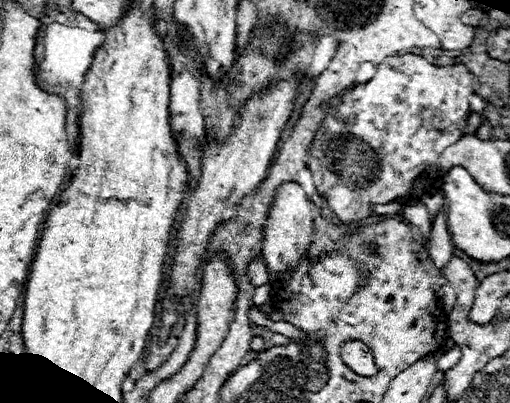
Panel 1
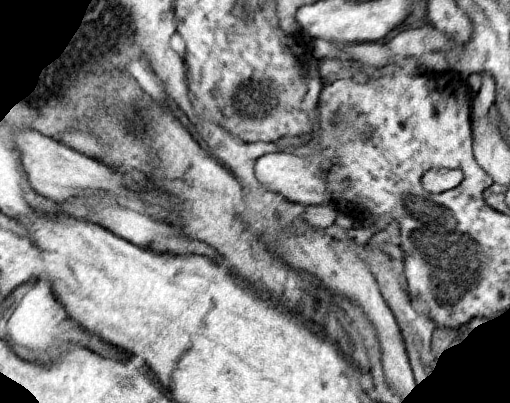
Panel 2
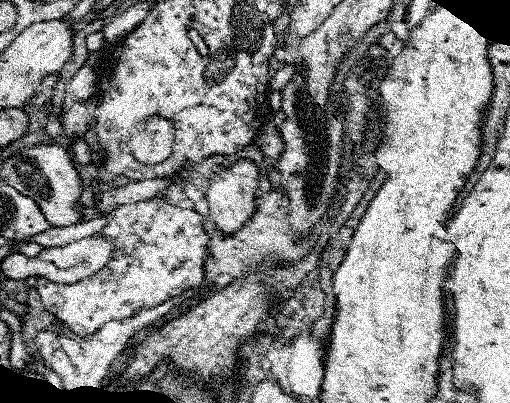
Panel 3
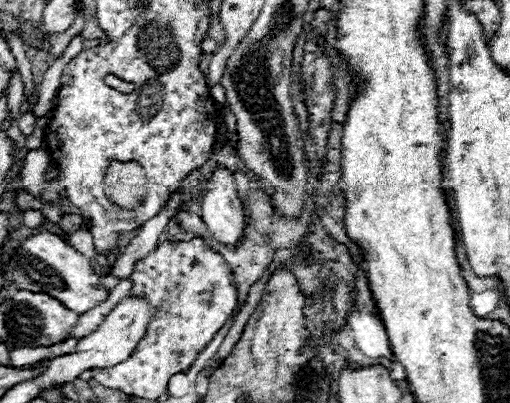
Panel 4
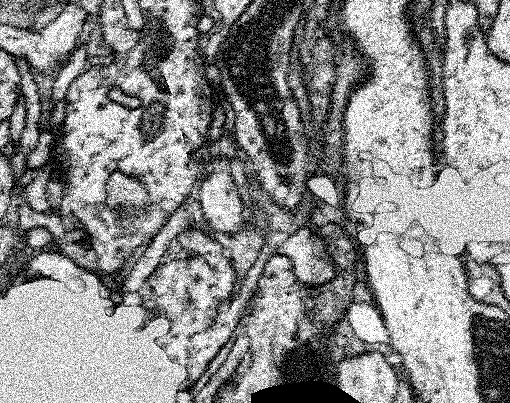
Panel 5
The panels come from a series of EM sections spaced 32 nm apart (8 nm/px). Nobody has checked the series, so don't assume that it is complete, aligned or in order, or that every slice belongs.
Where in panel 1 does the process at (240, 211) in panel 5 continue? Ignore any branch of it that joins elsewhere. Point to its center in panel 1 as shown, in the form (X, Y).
(288, 226)

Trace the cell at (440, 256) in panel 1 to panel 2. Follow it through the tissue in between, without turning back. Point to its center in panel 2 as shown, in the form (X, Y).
(370, 54)

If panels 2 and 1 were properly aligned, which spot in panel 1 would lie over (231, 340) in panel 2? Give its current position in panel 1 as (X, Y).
(120, 235)

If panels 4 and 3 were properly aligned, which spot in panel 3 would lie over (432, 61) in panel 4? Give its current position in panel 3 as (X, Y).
(475, 151)

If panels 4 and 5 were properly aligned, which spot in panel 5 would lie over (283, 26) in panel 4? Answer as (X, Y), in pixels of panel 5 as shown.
(279, 10)

